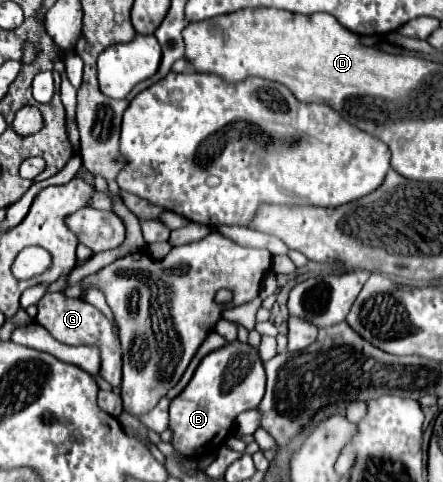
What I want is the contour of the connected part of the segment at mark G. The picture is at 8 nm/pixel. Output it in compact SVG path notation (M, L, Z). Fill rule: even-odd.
M50 293L44 295L38 301L38 315L36 323L46 327L54 339L66 345L98 345L102 351L102 367L100 375L110 383L110 385L120 385L122 377L122 353L120 353L120 341L112 333L110 321L90 303L84 299L68 299L64 293Z

